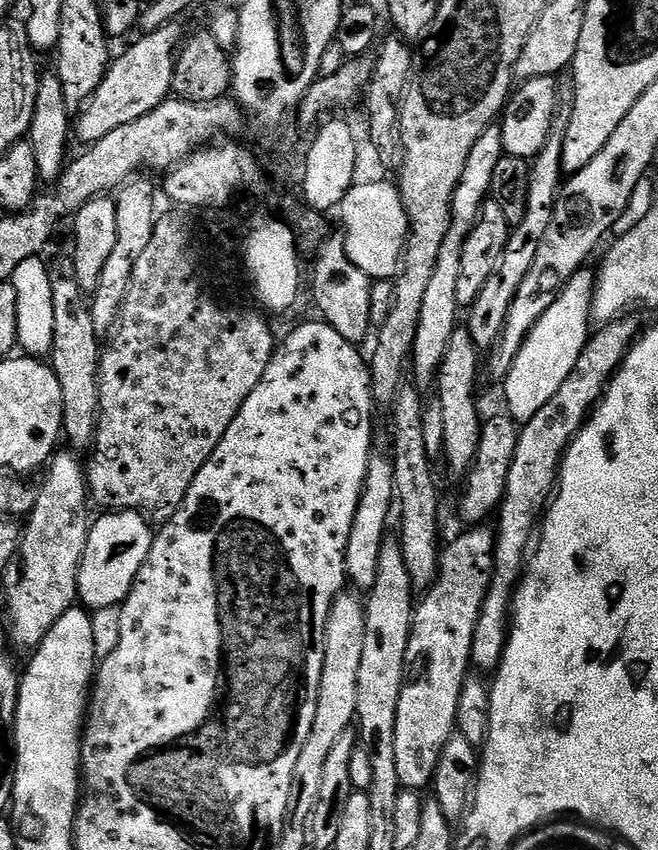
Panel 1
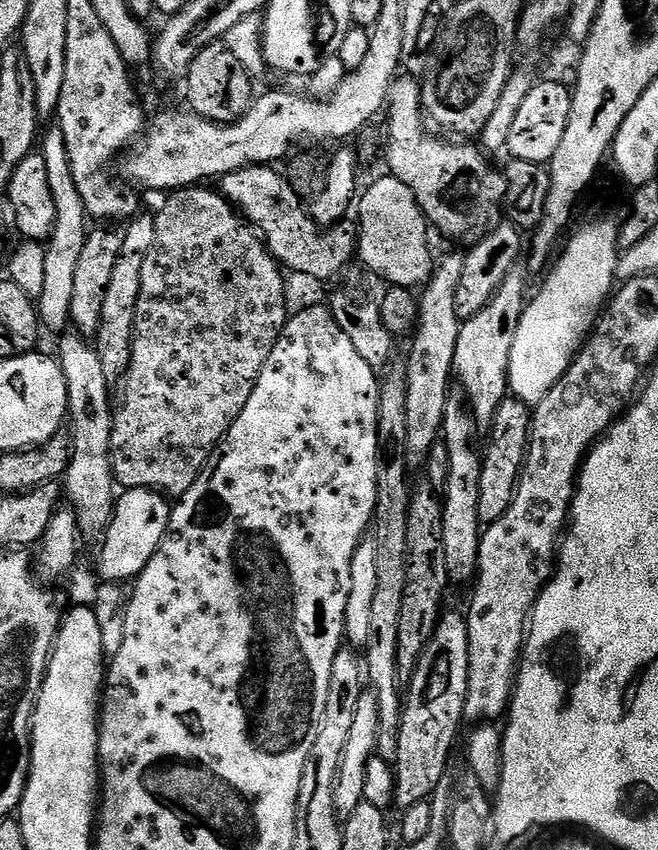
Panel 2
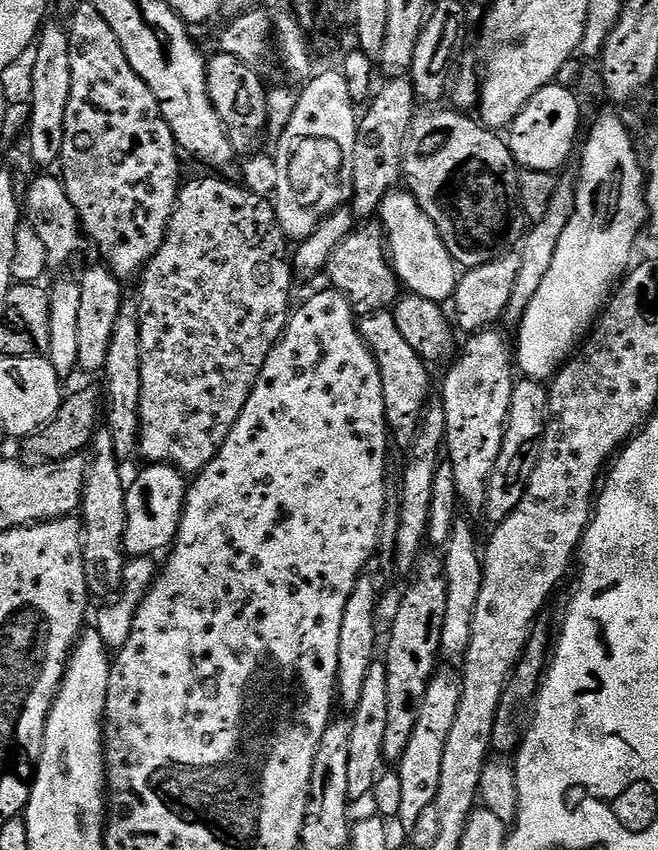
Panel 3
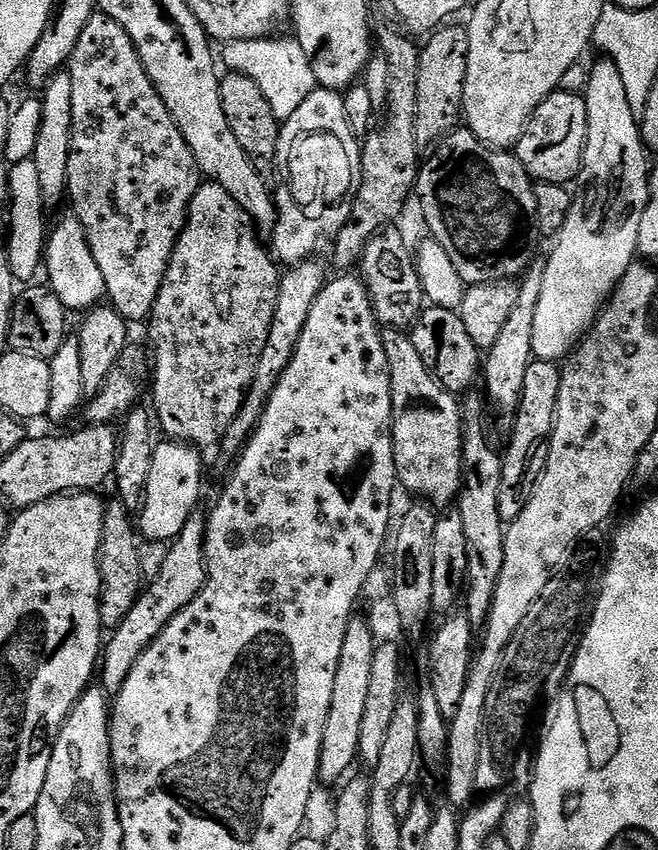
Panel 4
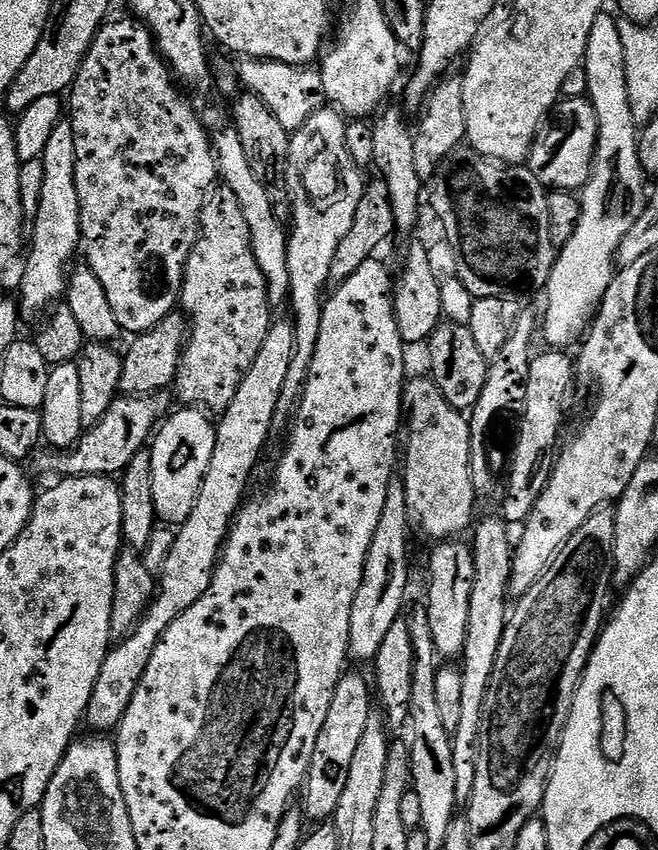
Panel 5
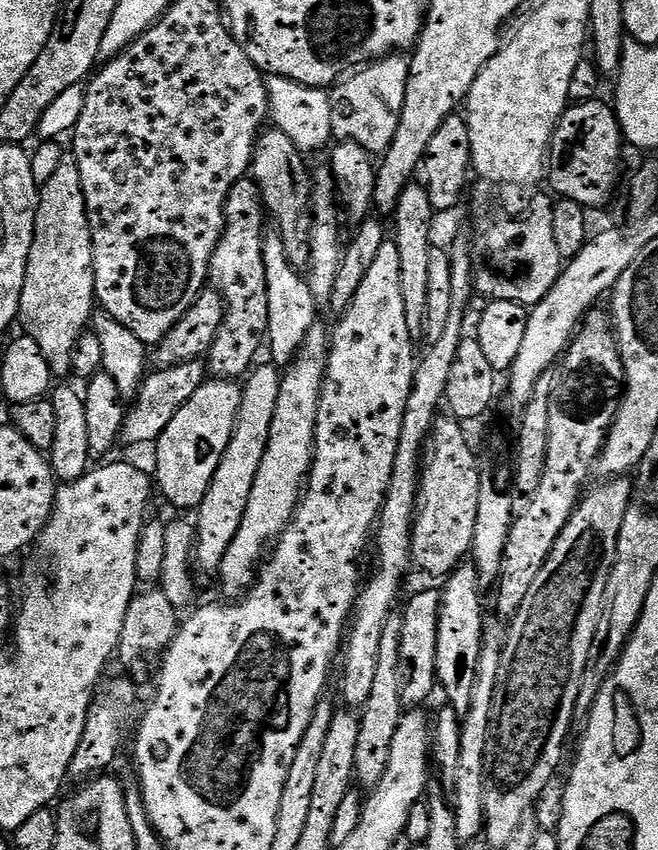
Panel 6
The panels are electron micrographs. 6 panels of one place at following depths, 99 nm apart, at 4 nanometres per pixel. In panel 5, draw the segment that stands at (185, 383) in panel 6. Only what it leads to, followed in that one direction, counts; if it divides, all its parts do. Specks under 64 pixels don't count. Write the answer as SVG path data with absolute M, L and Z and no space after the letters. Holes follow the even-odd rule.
M152 396L116 397L115 402L106 410L106 418L93 428L87 429L80 437L80 443L67 450L56 450L44 460L44 464L57 477L65 476L110 476L123 473L124 468L134 458L134 454L145 451L153 439L161 419L160 408Z

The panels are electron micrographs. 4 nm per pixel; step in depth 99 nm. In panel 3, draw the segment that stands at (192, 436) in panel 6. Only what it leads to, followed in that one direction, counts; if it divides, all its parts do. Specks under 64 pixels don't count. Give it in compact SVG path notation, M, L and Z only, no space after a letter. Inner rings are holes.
M148 464L137 474L136 481L127 485L124 551L129 557L155 557L156 552L163 553L175 541L188 490L185 473L170 464Z

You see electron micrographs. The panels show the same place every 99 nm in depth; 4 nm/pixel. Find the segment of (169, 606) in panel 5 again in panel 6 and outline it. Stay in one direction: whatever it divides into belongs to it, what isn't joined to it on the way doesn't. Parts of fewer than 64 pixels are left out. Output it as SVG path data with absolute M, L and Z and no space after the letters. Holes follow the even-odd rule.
M260 362L247 373L243 381L242 402L234 434L230 438L230 446L226 446L226 454L222 454L222 462L218 462L218 470L214 470L214 478L202 498L200 507L194 512L194 564L199 571L201 568L204 572L219 573L222 558L226 558L226 550L230 550L230 542L234 542L238 526L242 526L242 514L246 514L246 506L250 503L250 490L254 490L254 477L258 475L258 466L262 466L262 458L270 442L270 422L274 422L274 410L278 410L281 375L281 369L277 365ZM127 675L116 676L109 682L108 688L101 687L92 697L92 705L86 718L86 730L82 730L82 742L78 742L78 750L74 750L74 758L68 767L68 775L76 782L87 782L101 774L116 760L120 746L124 742L124 716L132 712L136 704L138 685Z

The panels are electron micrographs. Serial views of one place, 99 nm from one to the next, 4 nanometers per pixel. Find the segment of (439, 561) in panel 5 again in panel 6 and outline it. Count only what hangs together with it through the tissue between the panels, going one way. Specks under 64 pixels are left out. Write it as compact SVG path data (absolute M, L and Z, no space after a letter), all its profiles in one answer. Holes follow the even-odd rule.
M465 562L454 569L443 584L436 679L439 691L448 695L447 703L456 711L457 716L462 718L470 710L470 700L474 698L474 682L478 682L478 660L482 658L486 631L484 604L480 601L480 575L476 572L475 564Z

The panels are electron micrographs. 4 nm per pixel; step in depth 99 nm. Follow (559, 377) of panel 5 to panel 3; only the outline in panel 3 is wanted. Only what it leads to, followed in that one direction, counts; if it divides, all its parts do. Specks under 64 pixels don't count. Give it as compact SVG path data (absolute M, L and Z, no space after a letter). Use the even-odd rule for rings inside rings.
M517 379L512 385L508 429L502 442L502 454L498 454L498 462L494 462L494 474L490 474L484 503L483 515L488 516L489 525L495 526L510 518L518 502L522 502L522 494L526 494L530 474L534 474L534 466L540 454L540 439L544 436L547 426L548 388L539 380Z

